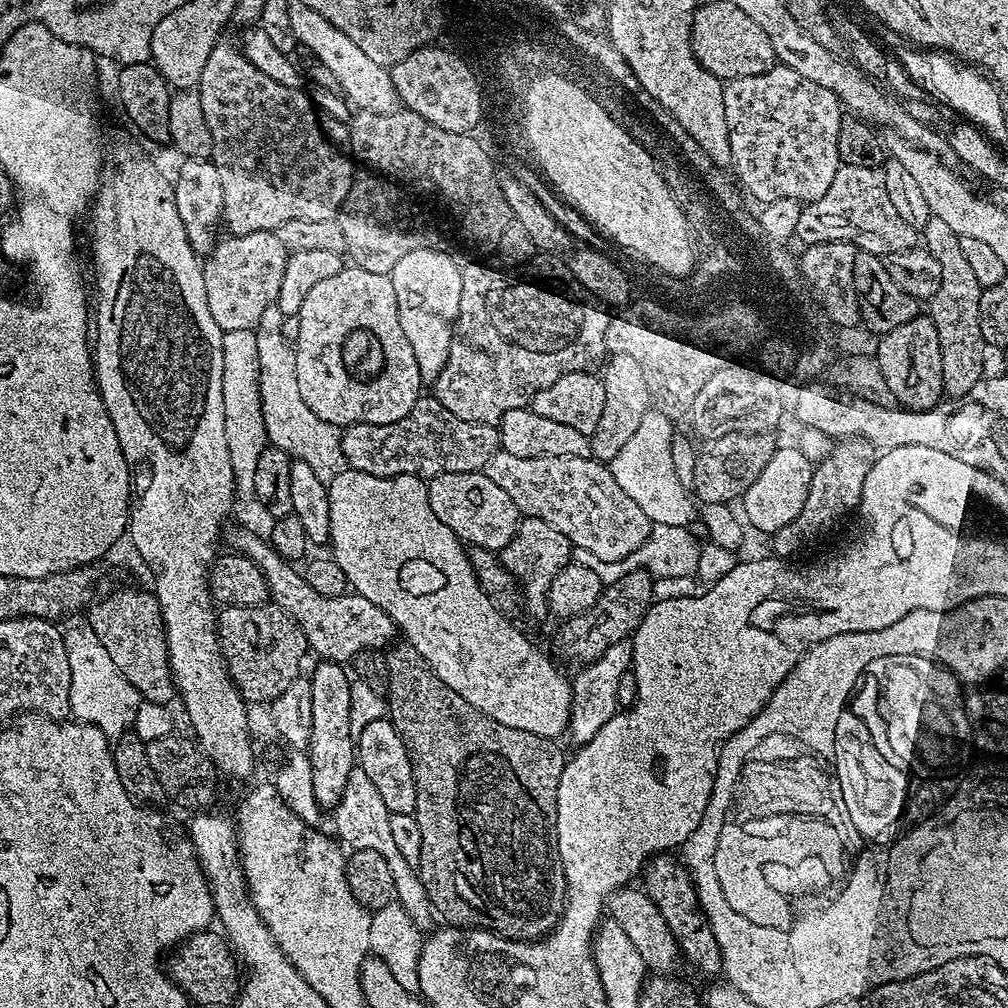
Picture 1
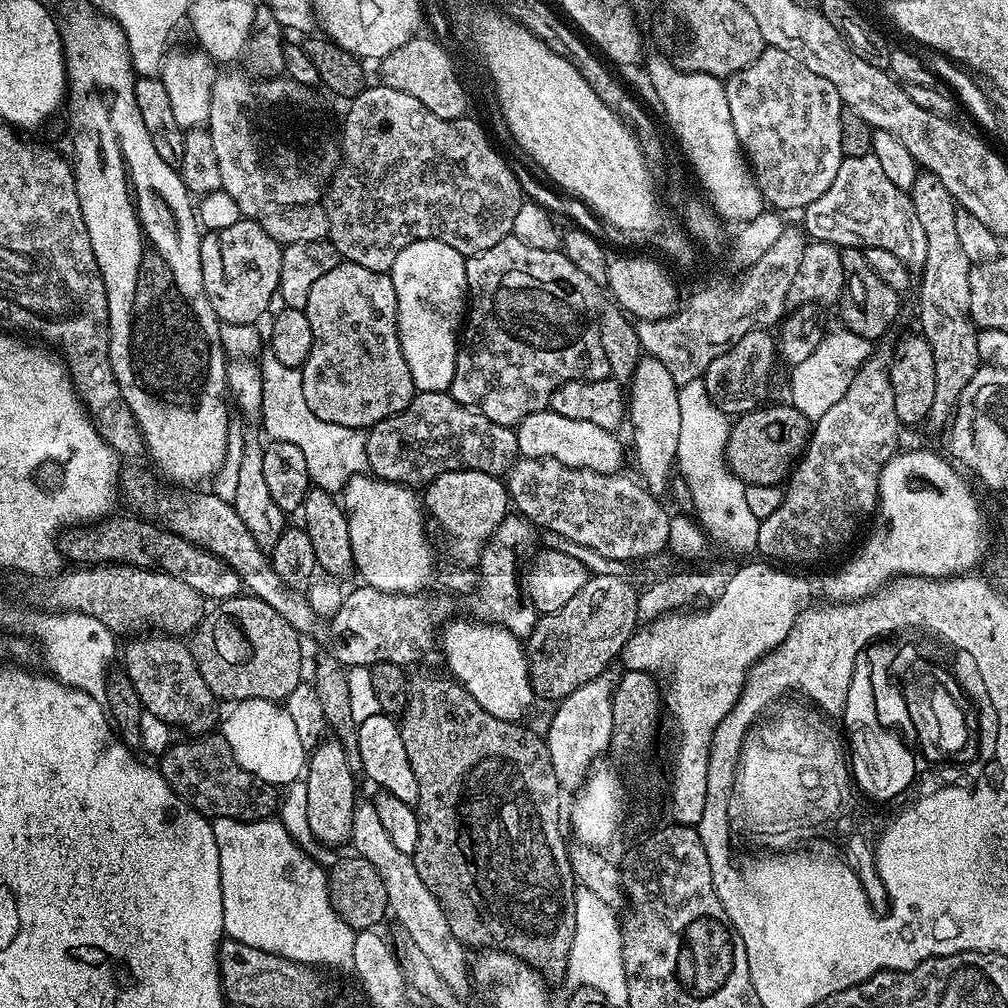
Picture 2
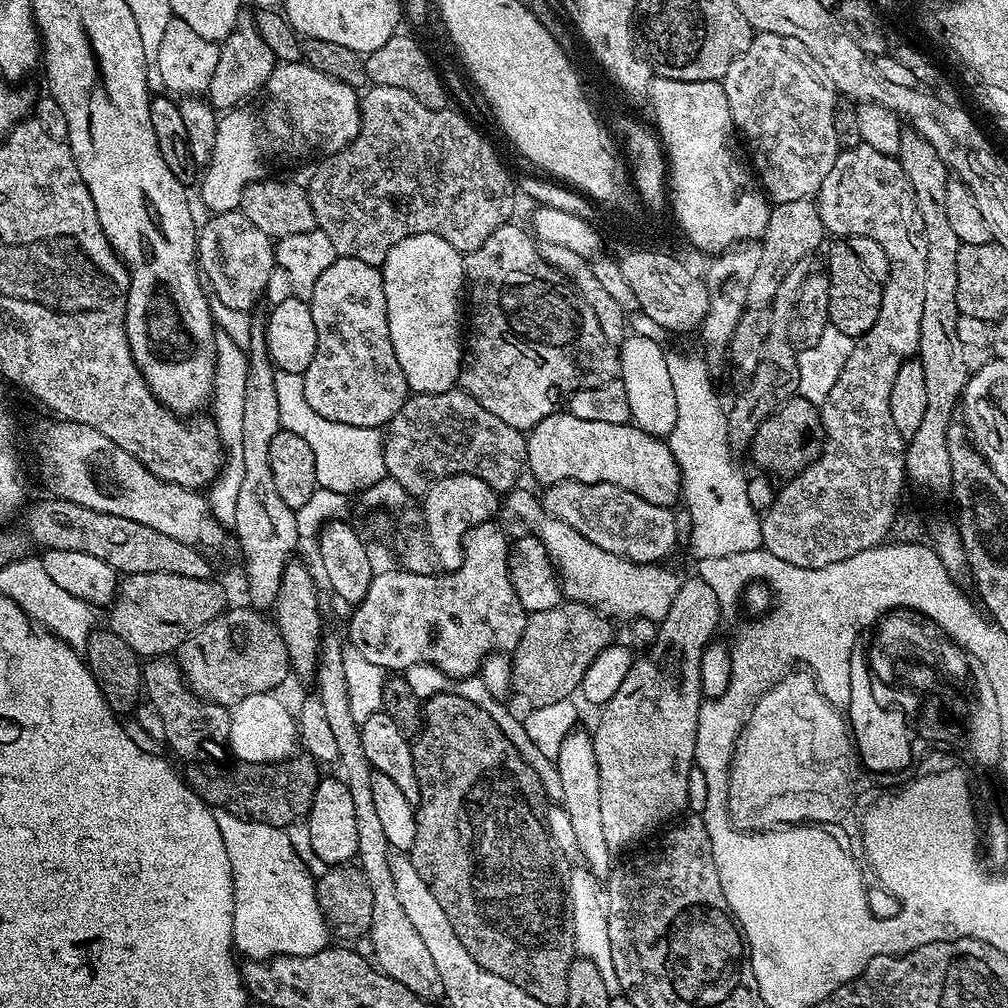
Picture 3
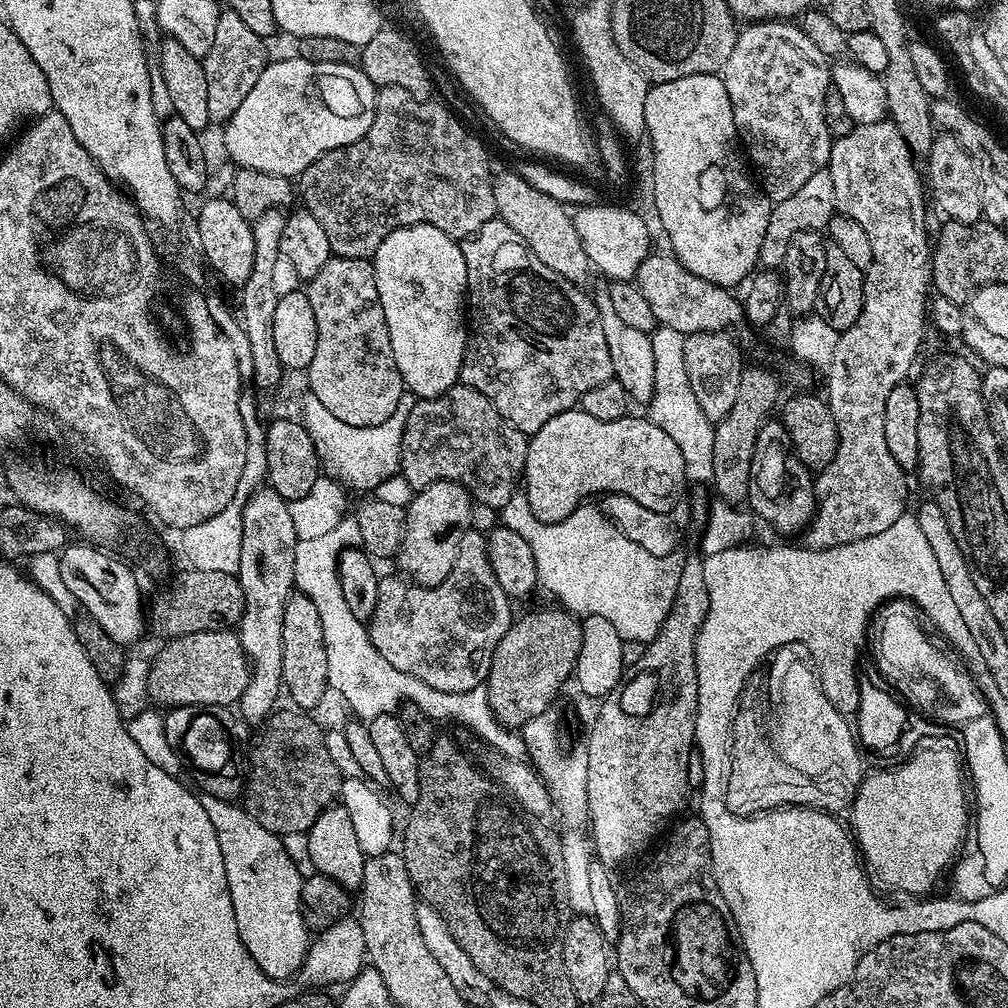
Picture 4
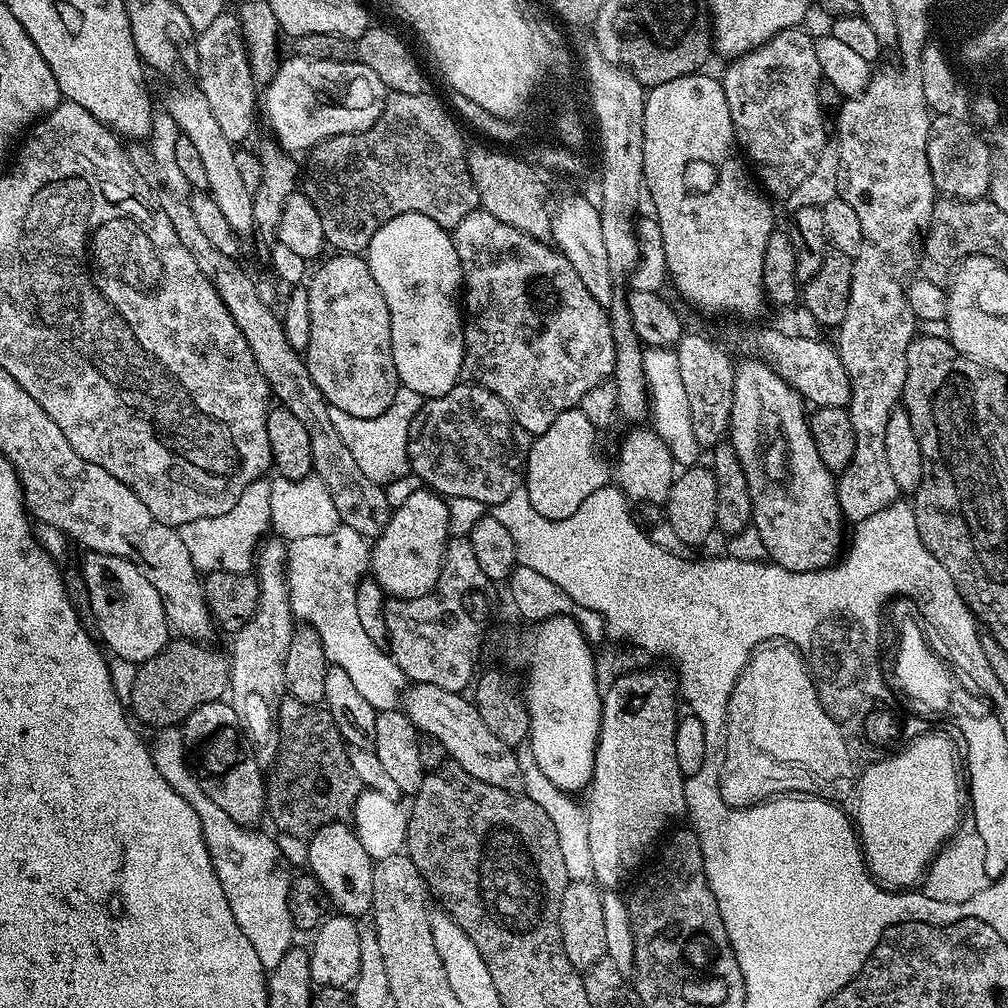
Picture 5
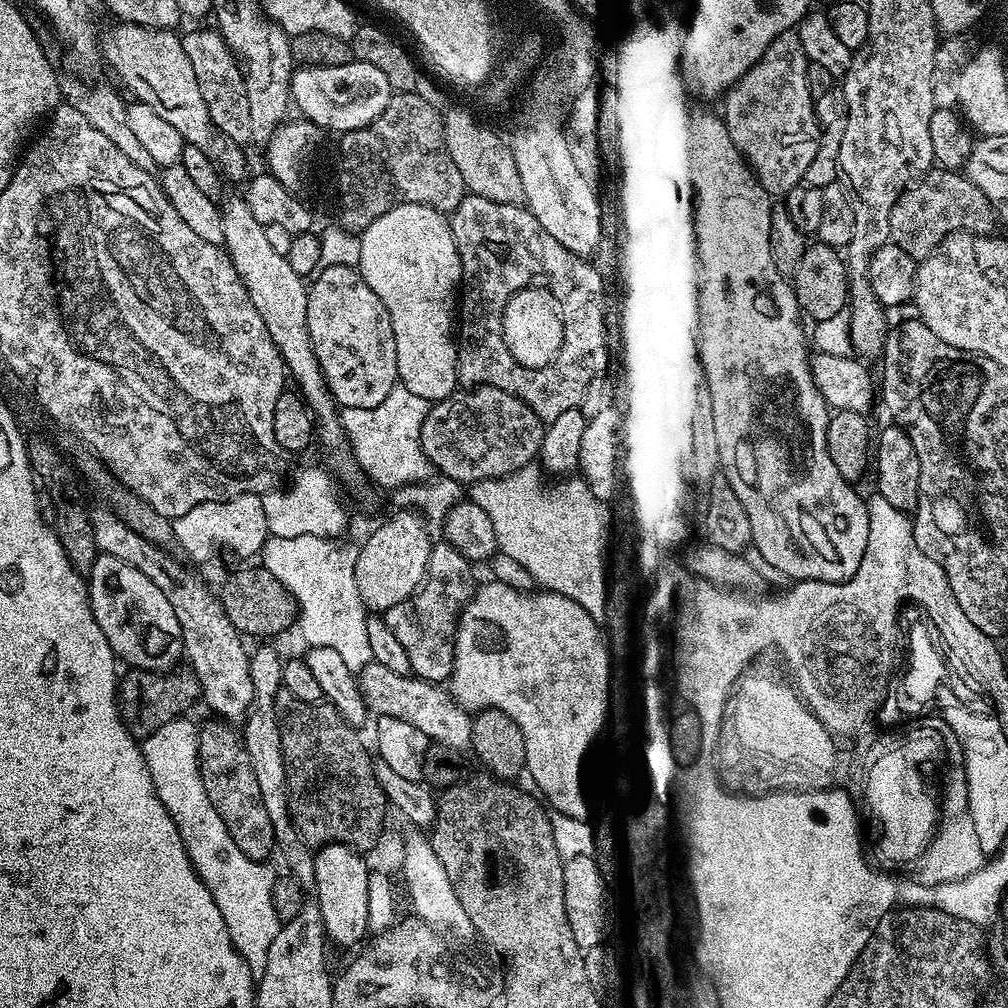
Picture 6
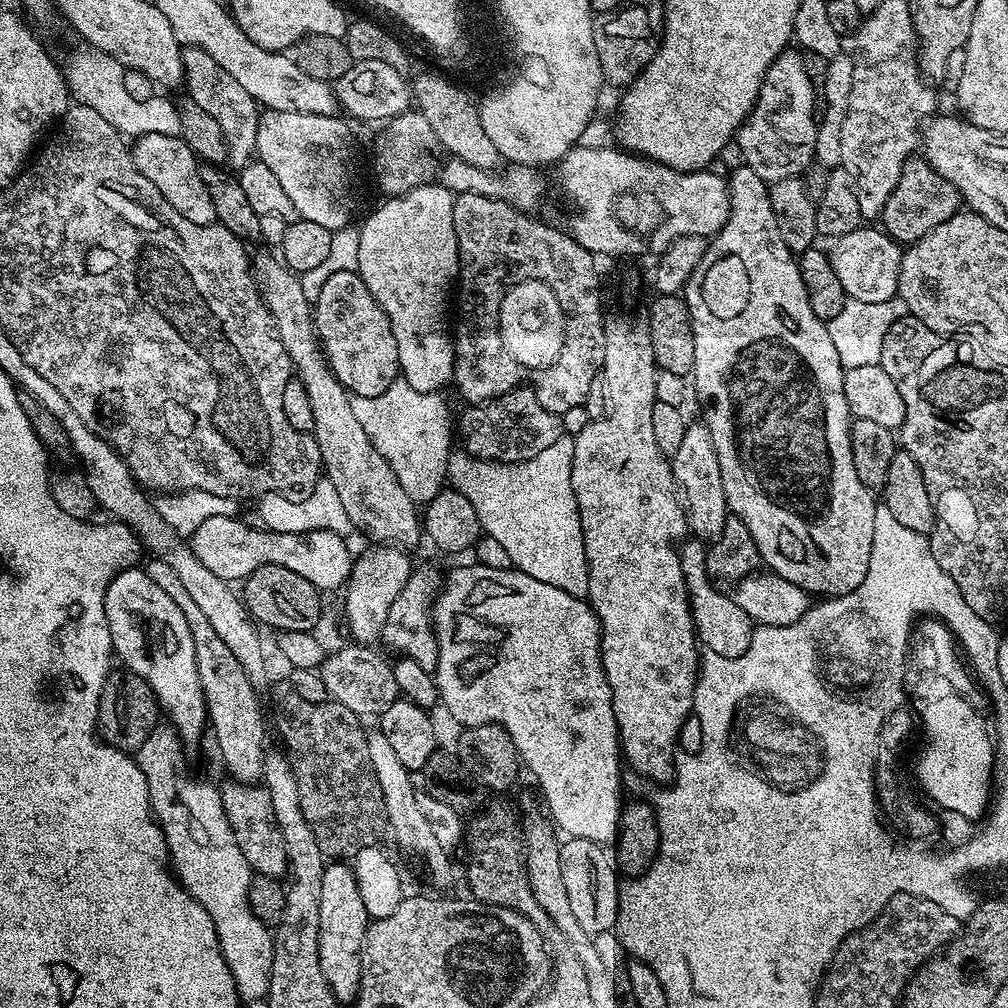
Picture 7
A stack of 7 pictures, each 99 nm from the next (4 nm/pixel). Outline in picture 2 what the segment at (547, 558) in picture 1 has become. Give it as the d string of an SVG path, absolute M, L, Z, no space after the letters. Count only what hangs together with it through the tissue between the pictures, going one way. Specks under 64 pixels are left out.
M510 514L501 522L498 530L494 530L494 534L480 551L478 561L479 579L482 581L482 593L484 592L484 609L478 612L479 619L490 624L498 624L501 628L510 630L510 634L521 638L526 638L532 633L538 613L536 607L524 595L522 564L520 568L520 556L516 553L516 548L531 553L537 544L538 532L532 521L525 520L519 514Z

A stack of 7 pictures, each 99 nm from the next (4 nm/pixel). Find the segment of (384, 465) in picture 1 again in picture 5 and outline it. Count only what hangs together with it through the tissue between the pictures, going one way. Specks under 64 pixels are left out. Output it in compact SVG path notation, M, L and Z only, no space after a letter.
M458 382L446 394L421 403L408 435L408 466L424 486L445 498L474 498L487 506L506 502L510 494L521 491L524 464L532 448L533 437L514 418L512 411L490 390L480 384Z

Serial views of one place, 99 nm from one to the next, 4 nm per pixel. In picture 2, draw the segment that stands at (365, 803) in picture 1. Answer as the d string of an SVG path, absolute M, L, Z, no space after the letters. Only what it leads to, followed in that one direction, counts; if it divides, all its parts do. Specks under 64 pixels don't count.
M372 802L357 803L352 819L352 835L350 844L353 844L355 855L366 858L378 874L382 874L382 882L386 882L386 898L388 899L388 911L401 924L403 933L414 940L415 945L423 951L423 956L431 963L434 972L450 986L450 990L457 994L464 994L470 988L470 956L465 945L454 938L450 930L450 922L446 922L446 914L442 906L438 906L438 898L430 894L426 882L422 882L418 875L416 863L411 855L402 853L390 842L381 819L378 818L378 810Z

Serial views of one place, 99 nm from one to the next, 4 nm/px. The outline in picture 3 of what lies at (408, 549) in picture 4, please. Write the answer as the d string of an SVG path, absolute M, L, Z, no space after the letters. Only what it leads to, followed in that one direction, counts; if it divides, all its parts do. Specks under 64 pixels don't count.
M447 476L431 484L422 497L422 509L432 554L439 559L439 567L451 570L462 566L464 557L464 535L473 524L481 524L492 520L496 512L498 494L482 478L477 476Z

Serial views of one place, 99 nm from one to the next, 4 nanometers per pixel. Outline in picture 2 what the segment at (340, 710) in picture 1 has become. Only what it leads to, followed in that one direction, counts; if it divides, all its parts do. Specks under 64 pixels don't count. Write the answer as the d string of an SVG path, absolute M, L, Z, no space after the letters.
M335 738L321 740L318 747L311 749L307 757L306 779L307 821L313 832L315 843L333 846L349 839L352 835L352 819L358 803L354 765L348 761L344 745Z

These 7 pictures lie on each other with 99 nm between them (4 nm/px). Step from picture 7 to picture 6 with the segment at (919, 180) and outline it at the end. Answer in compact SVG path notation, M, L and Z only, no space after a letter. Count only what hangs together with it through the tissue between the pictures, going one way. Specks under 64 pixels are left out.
M937 167L929 170L900 195L890 214L890 240L917 262L931 256L940 243L954 232L992 234L997 231L998 217L994 206L968 180L956 170Z

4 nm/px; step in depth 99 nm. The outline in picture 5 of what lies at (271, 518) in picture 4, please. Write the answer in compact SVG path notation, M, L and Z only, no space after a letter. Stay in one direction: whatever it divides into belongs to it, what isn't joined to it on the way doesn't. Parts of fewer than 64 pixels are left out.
M268 538L261 543L254 561L254 575L258 586L260 587L260 597L258 598L258 606L256 613L248 620L244 621L244 625L235 633L236 636L232 640L232 652L230 651L230 703L234 714L238 714L239 729L244 733L244 742L248 745L252 757L255 758L257 765L270 766L276 760L278 754L278 746L280 745L280 727L278 726L278 710L280 704L283 702L286 689L284 683L286 682L286 654L290 651L290 638L294 631L294 617L292 614L292 607L290 606L290 598L288 597L288 549L285 541L280 538Z

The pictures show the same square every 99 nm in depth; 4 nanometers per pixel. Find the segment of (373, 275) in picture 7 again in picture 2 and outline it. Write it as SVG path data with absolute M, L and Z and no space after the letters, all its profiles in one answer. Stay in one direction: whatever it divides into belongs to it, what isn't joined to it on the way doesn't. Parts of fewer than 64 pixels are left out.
M437 240L410 242L394 258L390 273L398 298L398 334L417 392L448 392L454 382L458 337L466 316L465 256Z

